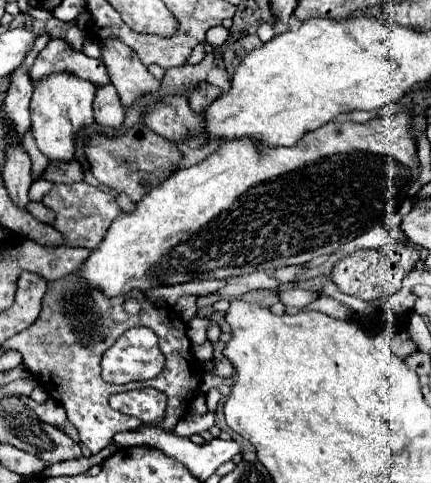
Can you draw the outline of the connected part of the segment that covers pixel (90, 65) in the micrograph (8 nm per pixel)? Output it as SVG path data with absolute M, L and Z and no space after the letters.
M51 39L47 47L37 55L33 67L29 69L31 79L39 81L49 73L55 71L69 71L83 79L89 79L91 83L105 85L109 83L105 65L101 59L91 59L85 53L73 49L65 39Z

